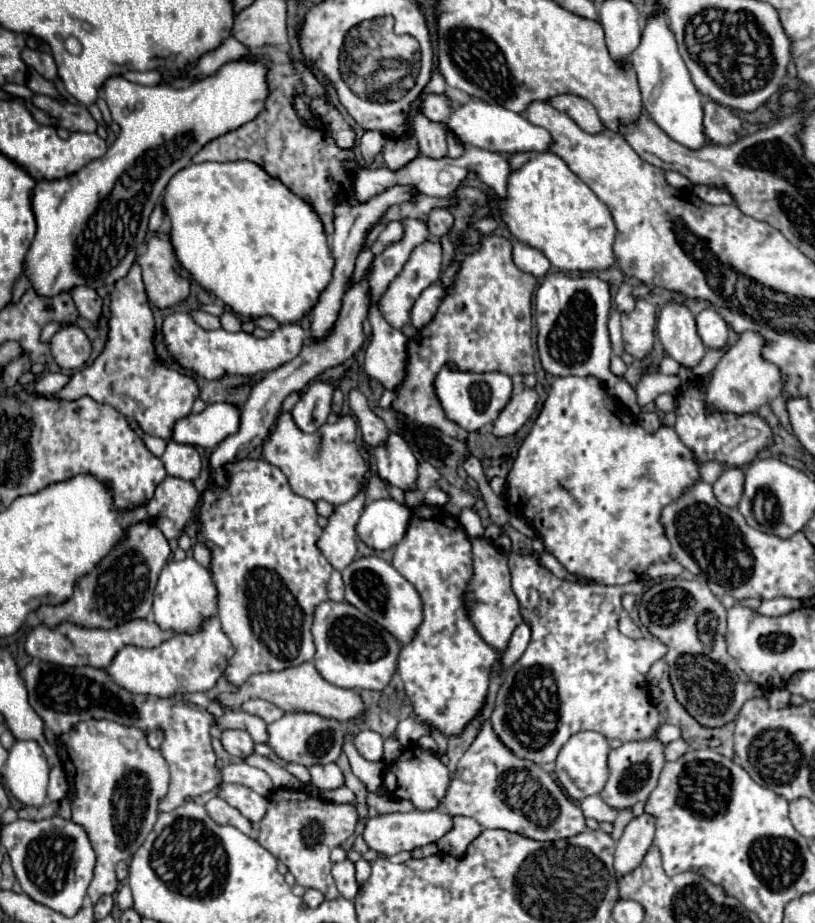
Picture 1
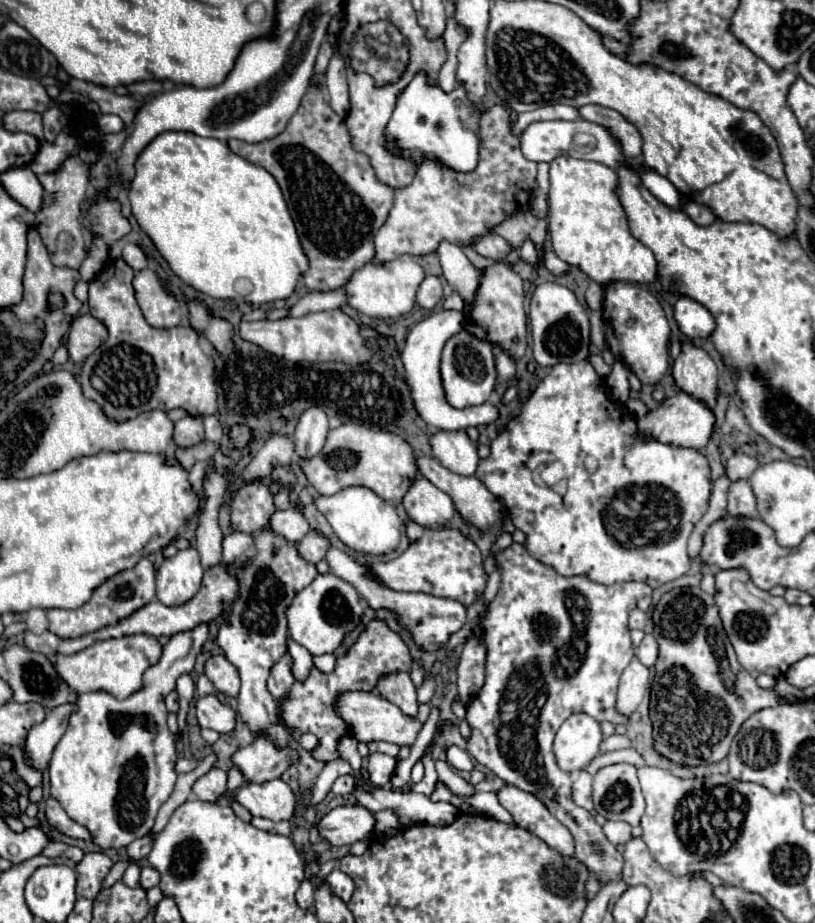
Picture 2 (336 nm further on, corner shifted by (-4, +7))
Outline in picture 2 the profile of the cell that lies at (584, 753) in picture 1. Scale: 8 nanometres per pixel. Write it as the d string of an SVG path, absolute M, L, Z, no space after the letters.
M573 713L557 731L553 741L553 751L557 765L571 773L585 769L593 757L599 755L601 727L587 713Z

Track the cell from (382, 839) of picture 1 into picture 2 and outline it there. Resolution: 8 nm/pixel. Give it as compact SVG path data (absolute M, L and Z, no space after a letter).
M345 805L325 815L317 827L331 845L353 845L355 841L365 841L375 823L375 815L363 805Z

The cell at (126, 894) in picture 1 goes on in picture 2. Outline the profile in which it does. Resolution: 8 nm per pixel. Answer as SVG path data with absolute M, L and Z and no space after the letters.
M143 867L141 869L141 887L143 889L151 889L157 883L159 883L159 873L155 869L151 869L151 867Z

